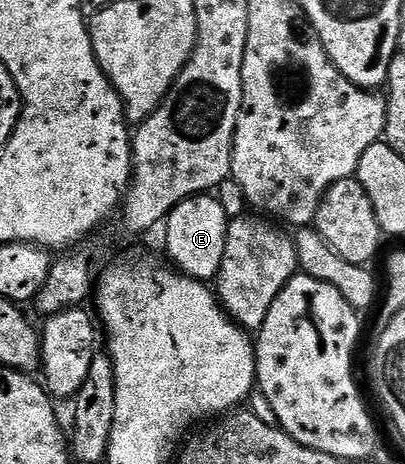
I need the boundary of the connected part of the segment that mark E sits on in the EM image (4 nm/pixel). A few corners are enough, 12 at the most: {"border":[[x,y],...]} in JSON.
{"border":[[217,195],[190,196],[164,221],[169,263],[213,281],[230,221]]}

